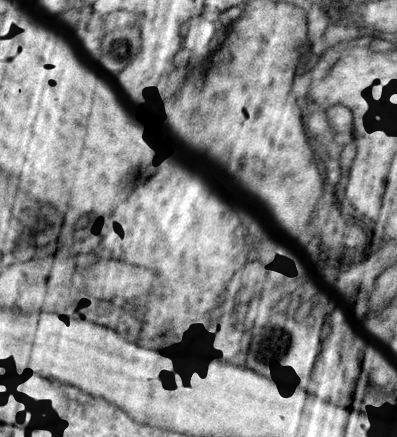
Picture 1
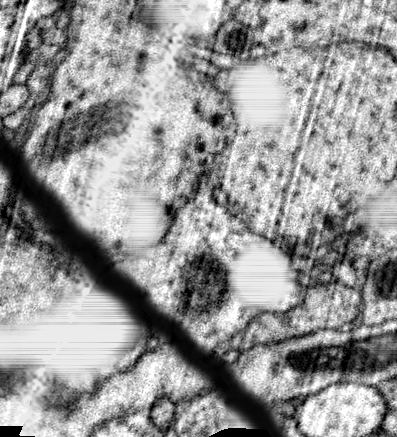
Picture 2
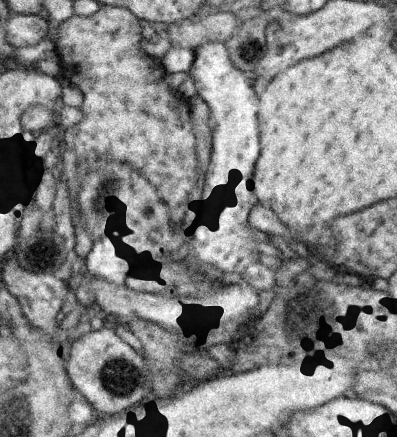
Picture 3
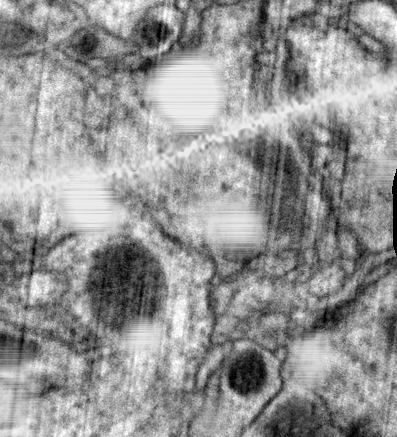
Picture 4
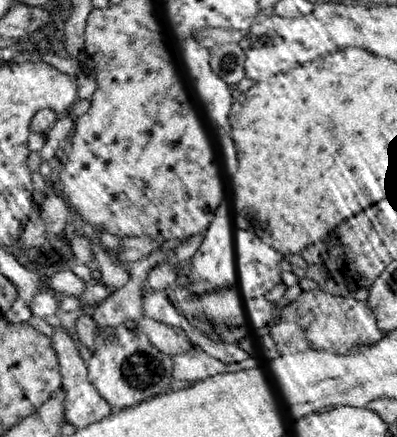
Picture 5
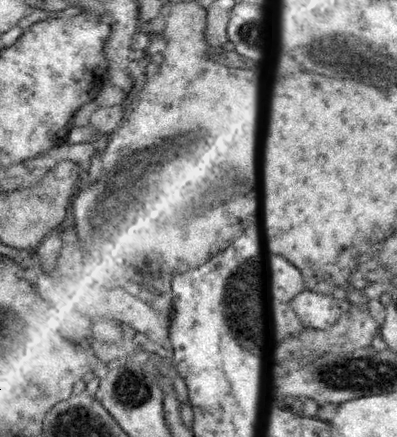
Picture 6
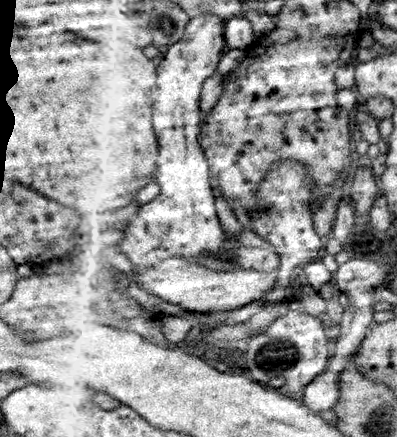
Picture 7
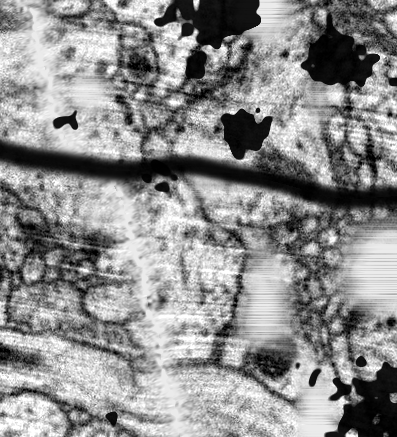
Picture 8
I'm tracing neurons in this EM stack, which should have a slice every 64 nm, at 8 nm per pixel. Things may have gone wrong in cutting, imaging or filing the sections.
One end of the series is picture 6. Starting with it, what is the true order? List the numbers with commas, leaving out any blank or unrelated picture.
6, 4, 2, 8, 1, 5, 7, 3

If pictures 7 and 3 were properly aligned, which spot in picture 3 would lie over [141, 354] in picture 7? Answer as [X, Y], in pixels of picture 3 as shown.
[258, 382]

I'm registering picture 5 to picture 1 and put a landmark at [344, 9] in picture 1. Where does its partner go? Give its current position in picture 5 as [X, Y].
[49, 13]

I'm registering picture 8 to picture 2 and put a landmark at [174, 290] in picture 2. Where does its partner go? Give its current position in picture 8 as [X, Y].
[184, 274]

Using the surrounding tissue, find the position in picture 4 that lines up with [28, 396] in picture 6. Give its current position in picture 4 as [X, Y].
[342, 390]

